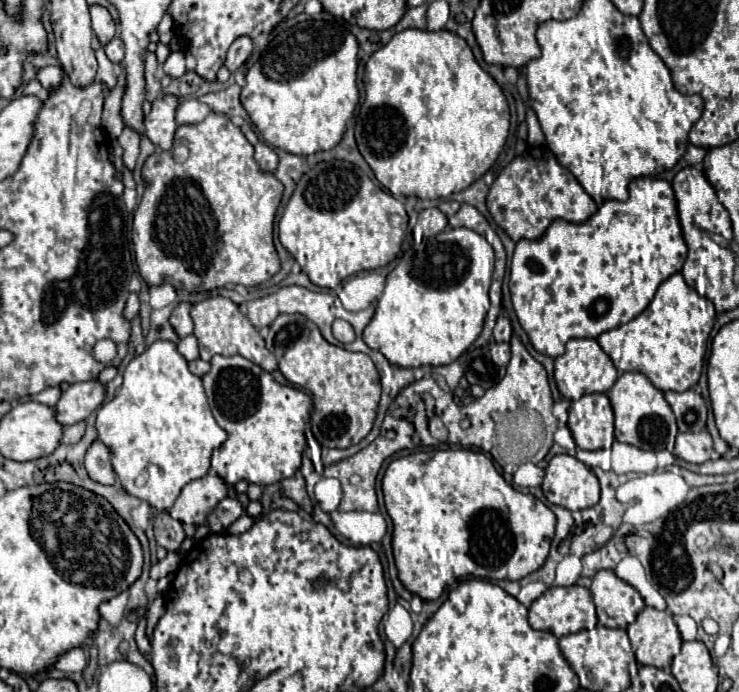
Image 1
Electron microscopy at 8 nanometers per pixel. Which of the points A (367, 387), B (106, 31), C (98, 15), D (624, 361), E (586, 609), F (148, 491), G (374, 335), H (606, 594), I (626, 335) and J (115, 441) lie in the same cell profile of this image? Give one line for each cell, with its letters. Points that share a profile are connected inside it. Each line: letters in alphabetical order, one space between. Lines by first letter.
A
B C
D I
E
F J
G
H

